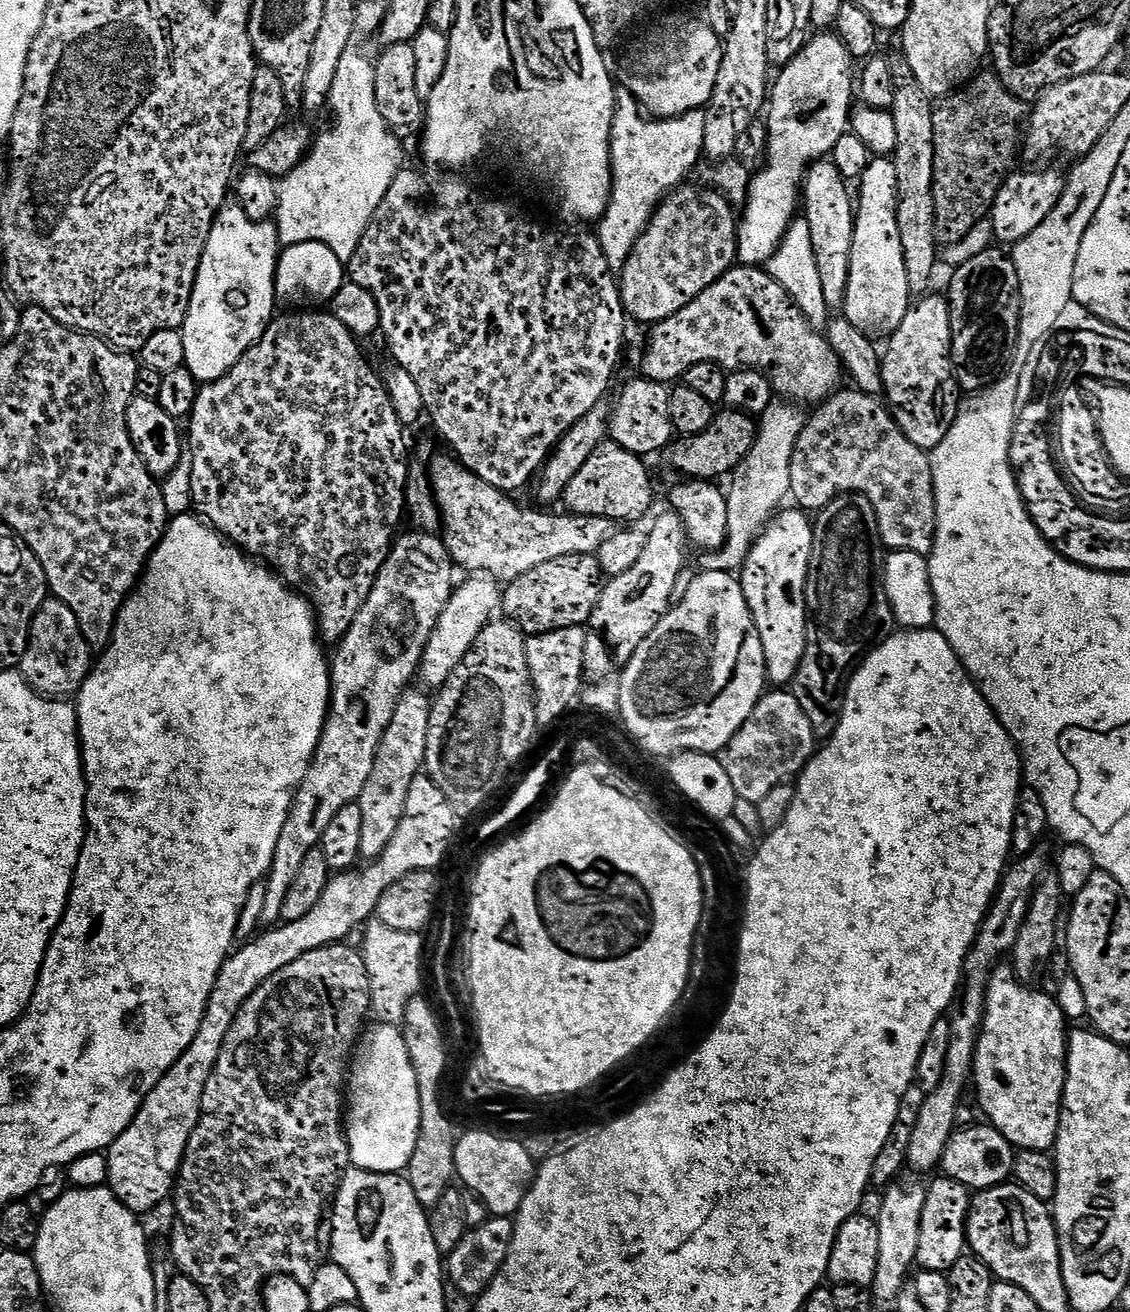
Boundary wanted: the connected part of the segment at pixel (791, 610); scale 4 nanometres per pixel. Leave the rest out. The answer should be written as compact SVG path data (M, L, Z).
M804 510L795 511L782 513L761 534L760 541L757 544L755 541L749 547L748 561L738 576L741 586L744 587L744 597L752 612L756 629L762 638L762 646L768 660L769 679L776 686L791 685L808 645L808 602L804 598L804 591L808 588L808 568L812 565L812 547L816 541L816 533L809 513Z

